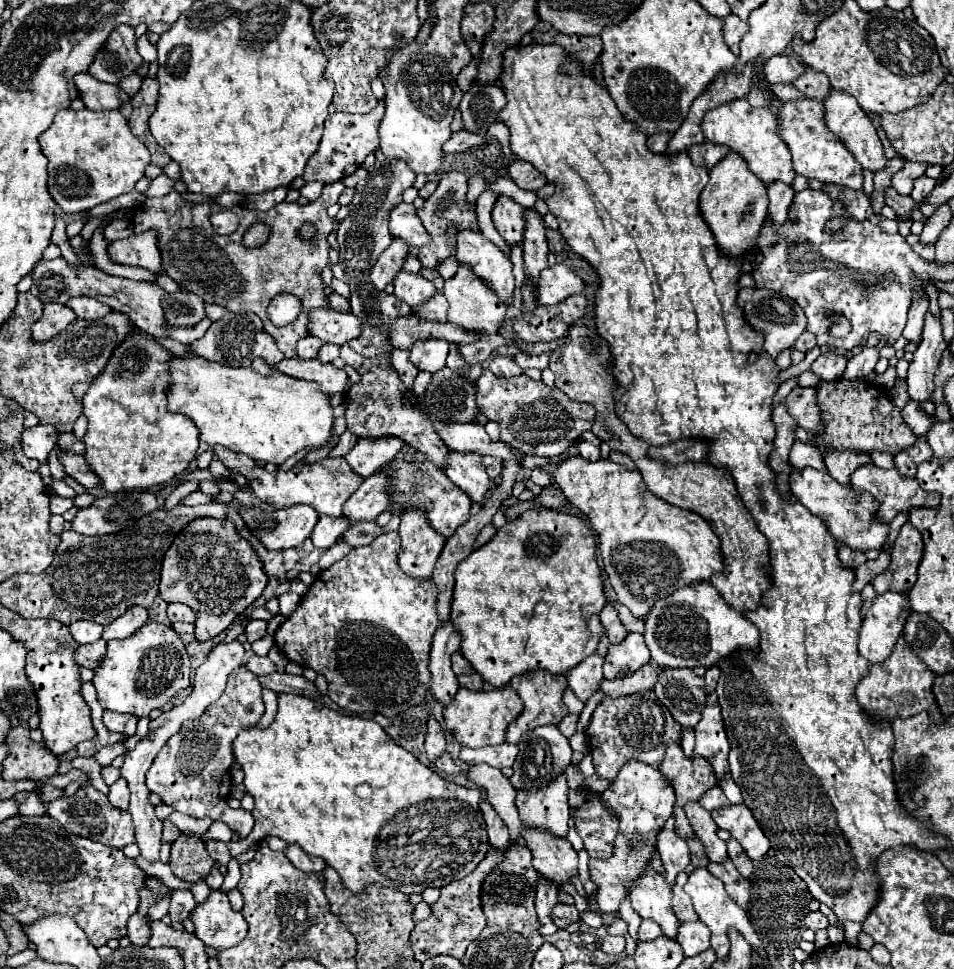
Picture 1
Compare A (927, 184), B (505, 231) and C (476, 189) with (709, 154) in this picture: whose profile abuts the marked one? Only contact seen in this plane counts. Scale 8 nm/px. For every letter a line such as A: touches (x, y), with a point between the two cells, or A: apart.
A: apart
B: apart
C: apart

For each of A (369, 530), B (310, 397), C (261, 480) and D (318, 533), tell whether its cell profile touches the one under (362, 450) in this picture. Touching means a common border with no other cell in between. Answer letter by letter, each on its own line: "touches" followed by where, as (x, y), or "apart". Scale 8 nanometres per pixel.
A: apart
B: apart
C: touches (352, 469)
D: apart

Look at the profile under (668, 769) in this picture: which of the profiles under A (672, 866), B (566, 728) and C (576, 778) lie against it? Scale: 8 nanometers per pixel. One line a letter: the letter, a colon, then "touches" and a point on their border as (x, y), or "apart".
A: touches (676, 830)
B: apart
C: apart

